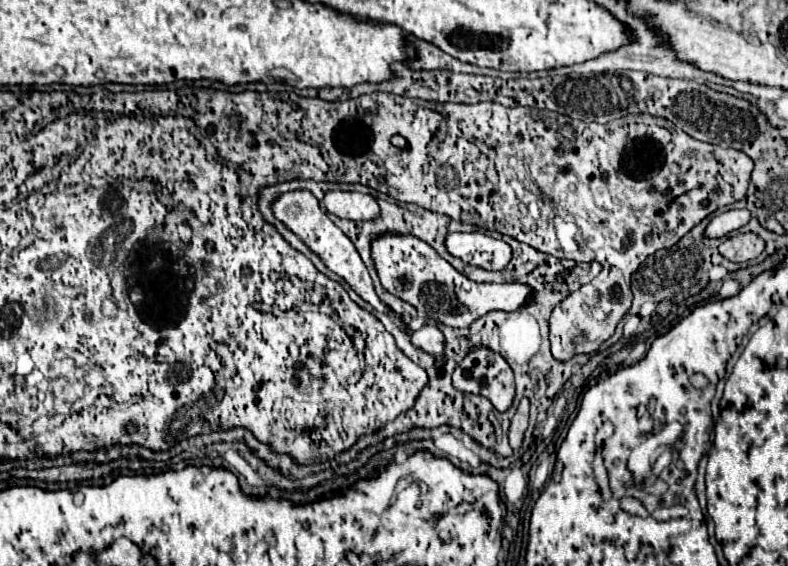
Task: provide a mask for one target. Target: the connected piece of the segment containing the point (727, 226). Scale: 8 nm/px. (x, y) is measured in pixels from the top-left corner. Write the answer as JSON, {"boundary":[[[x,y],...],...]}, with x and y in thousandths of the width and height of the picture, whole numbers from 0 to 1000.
{"boundary":[[[928,369],[928,373],[920,373],[920,376],[910,380],[910,383],[905,383],[905,390],[900,394],[895,415],[897,419],[920,419],[923,412],[935,408],[943,398],[948,398],[951,387],[953,387],[953,373],[948,373],[948,369]]]}

